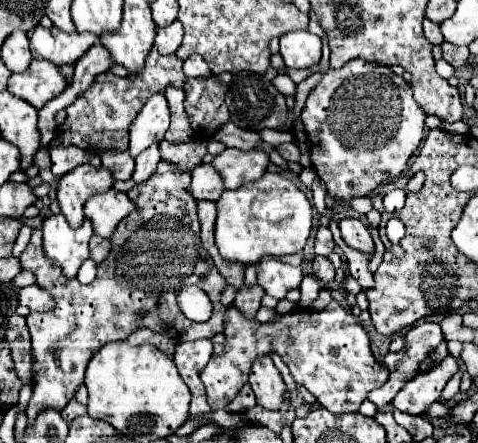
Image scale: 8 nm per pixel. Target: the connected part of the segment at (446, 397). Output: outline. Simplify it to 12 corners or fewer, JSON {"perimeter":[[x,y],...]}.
{"perimeter":[[461,370],[451,378],[439,396],[439,402],[449,404],[459,394]]}

